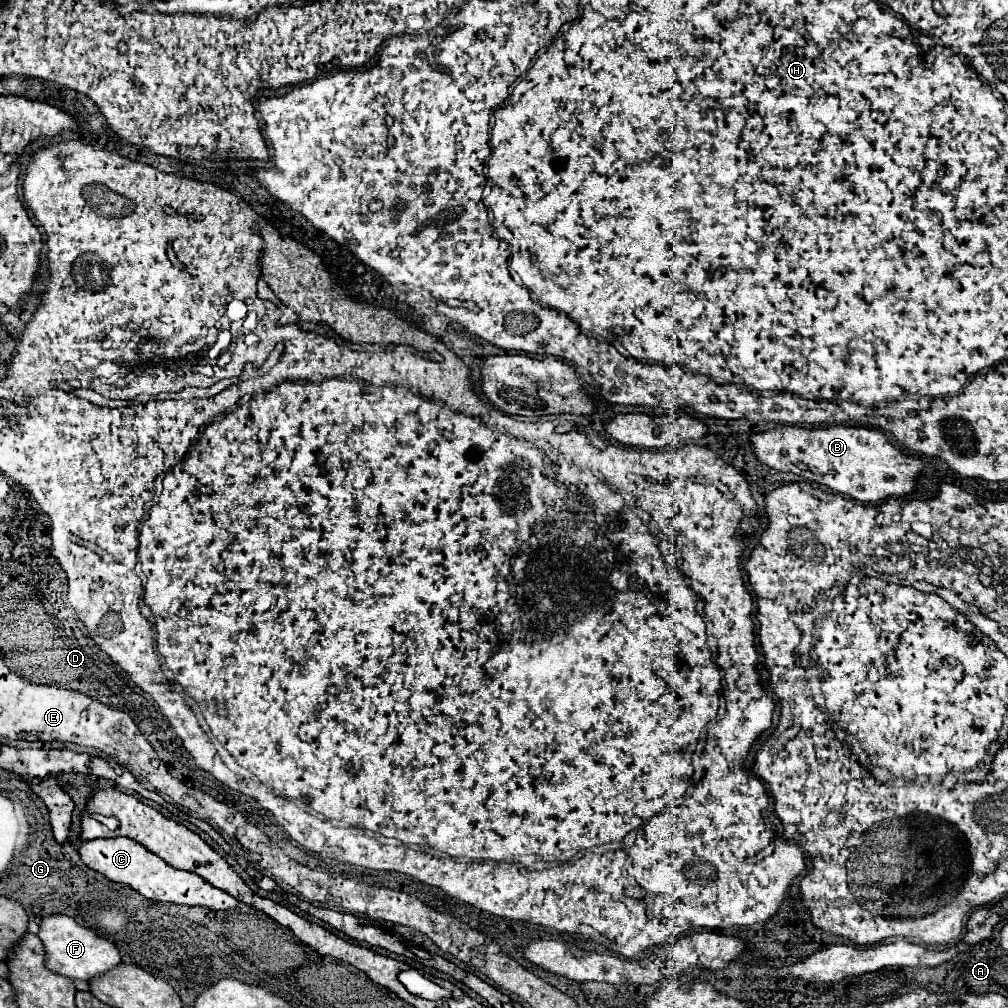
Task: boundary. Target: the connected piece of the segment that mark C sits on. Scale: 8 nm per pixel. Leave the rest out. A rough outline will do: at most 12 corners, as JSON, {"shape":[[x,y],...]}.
{"shape":[[125,837],[85,841],[87,867],[163,903],[239,903]]}

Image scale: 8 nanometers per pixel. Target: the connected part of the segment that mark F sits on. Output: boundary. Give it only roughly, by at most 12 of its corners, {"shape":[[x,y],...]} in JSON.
{"shape":[[67,915],[39,925],[45,967],[91,979],[121,963],[113,941]]}

